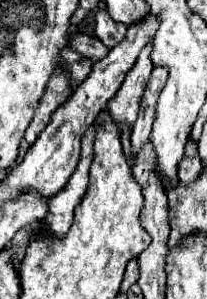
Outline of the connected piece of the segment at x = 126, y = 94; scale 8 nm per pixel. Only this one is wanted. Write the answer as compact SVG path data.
M147 45L137 63L133 65L133 69L127 73L121 89L117 91L117 95L109 101L107 111L111 115L111 119L117 125L129 125L129 129L133 129L137 117L139 117L139 109L141 109L141 97L145 91L145 85L151 77L151 45Z

